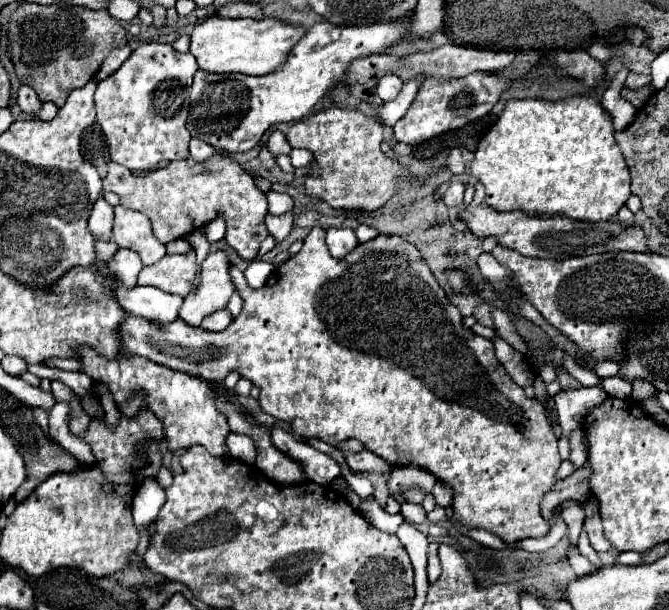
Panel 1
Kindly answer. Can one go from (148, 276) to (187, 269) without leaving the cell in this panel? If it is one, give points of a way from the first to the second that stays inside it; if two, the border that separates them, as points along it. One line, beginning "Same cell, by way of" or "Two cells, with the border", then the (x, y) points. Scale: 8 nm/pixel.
Same cell, by way of (173, 274)

